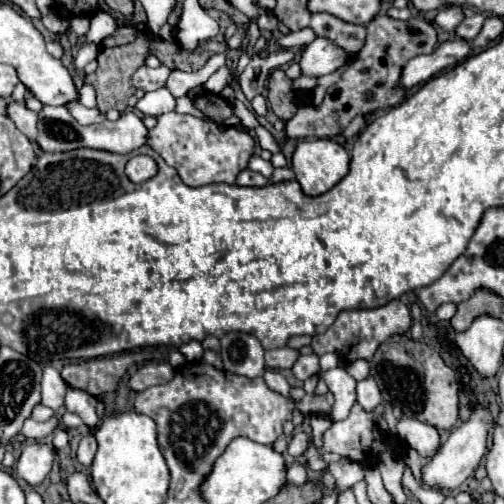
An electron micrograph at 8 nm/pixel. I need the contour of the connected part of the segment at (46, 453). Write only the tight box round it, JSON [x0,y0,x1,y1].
[16,442,54,486]

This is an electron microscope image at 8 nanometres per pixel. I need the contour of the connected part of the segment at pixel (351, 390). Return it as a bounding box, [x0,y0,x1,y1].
[324,368,356,420]

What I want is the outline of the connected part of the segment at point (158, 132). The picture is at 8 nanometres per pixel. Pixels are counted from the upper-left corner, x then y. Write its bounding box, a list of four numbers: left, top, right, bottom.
[148,112,256,186]

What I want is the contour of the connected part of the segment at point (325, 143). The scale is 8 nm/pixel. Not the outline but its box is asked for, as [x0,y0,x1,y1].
[292,140,350,196]

